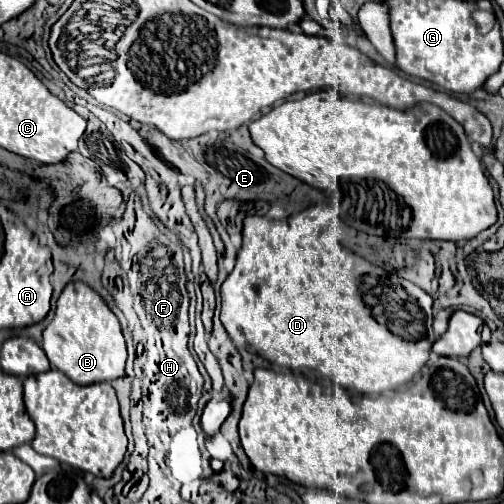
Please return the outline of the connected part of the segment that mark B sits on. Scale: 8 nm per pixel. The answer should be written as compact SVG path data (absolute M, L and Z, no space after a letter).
M71 281L57 299L55 317L43 331L43 351L59 371L81 385L113 381L125 375L127 347L121 325L101 295L81 281Z

